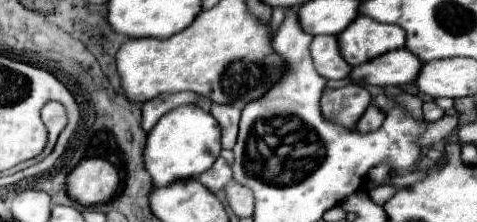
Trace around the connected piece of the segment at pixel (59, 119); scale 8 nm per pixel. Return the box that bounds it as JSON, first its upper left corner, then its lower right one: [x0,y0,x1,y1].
[40,101,68,159]

